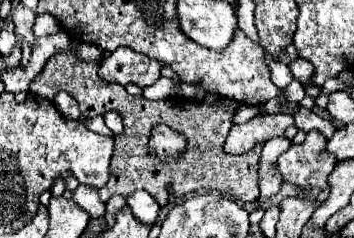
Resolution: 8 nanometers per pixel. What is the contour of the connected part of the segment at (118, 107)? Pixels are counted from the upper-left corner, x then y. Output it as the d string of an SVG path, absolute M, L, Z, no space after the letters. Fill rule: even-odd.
M71 41L71 47L65 53L55 53L43 67L43 71L31 81L29 91L53 99L55 93L67 91L75 97L85 117L103 115L107 111L117 111L123 119L123 133L115 137L115 151L111 157L111 179L99 189L103 201L111 195L119 193L123 197L133 195L133 191L143 189L155 197L155 201L163 207L169 199L181 199L183 195L205 191L219 191L227 197L239 201L257 201L259 199L259 157L261 143L251 151L241 155L229 155L223 151L223 143L229 127L233 125L233 115L237 103L233 99L223 99L221 105L207 105L205 101L187 101L181 97L169 97L161 101L149 101L145 97L133 97L125 91L123 85L103 81L97 71L101 59L81 59L77 57L79 41ZM155 125L167 125L181 133L187 141L185 153L171 161L161 161L159 157L149 157L149 137Z

